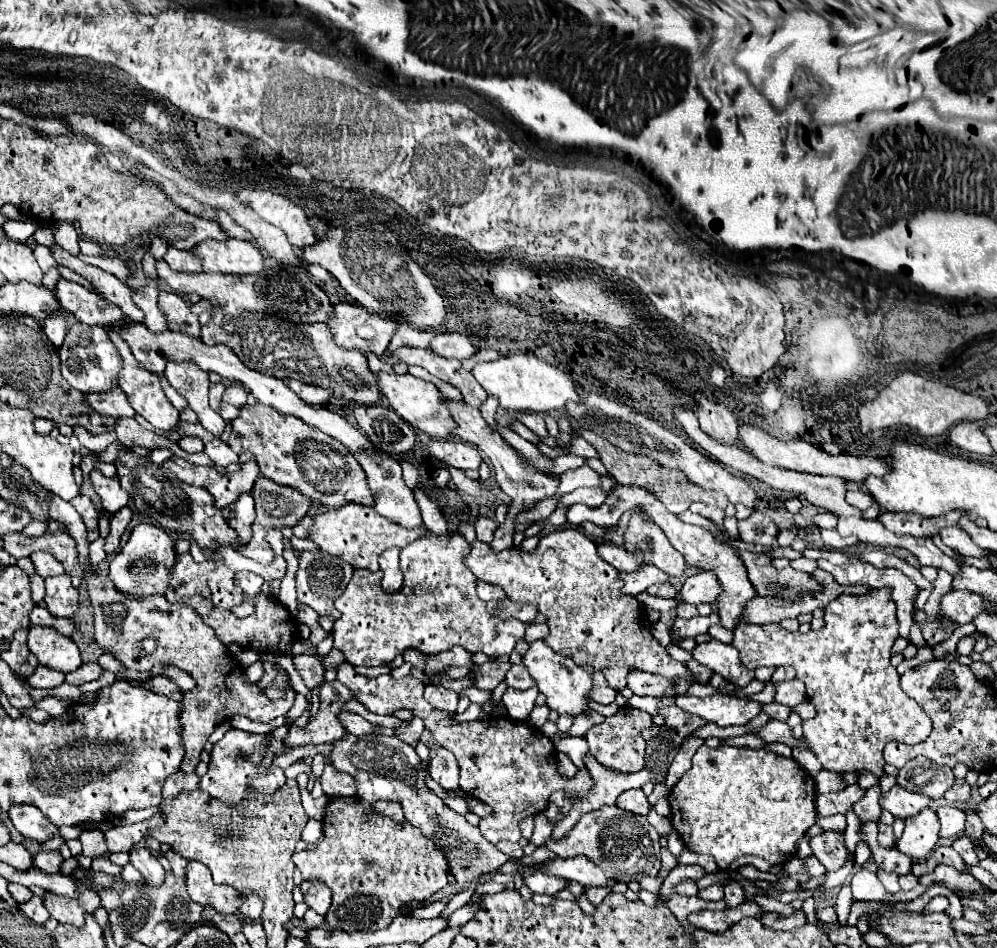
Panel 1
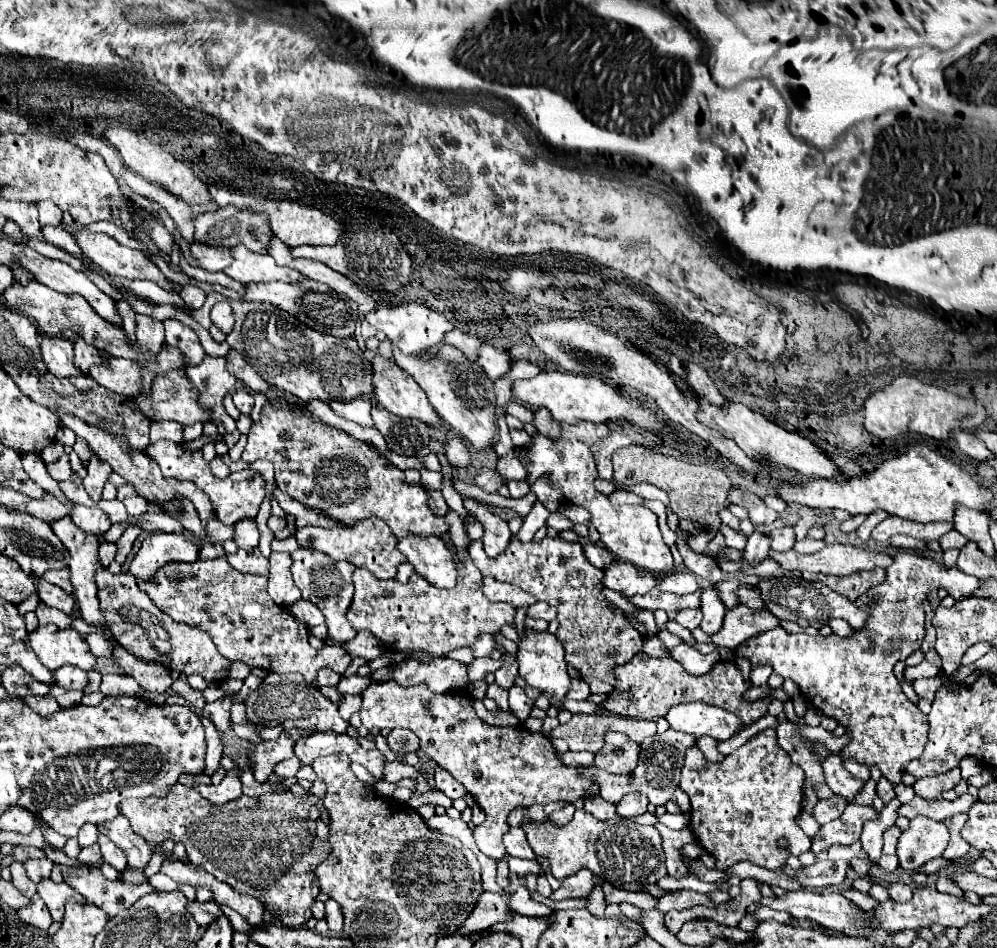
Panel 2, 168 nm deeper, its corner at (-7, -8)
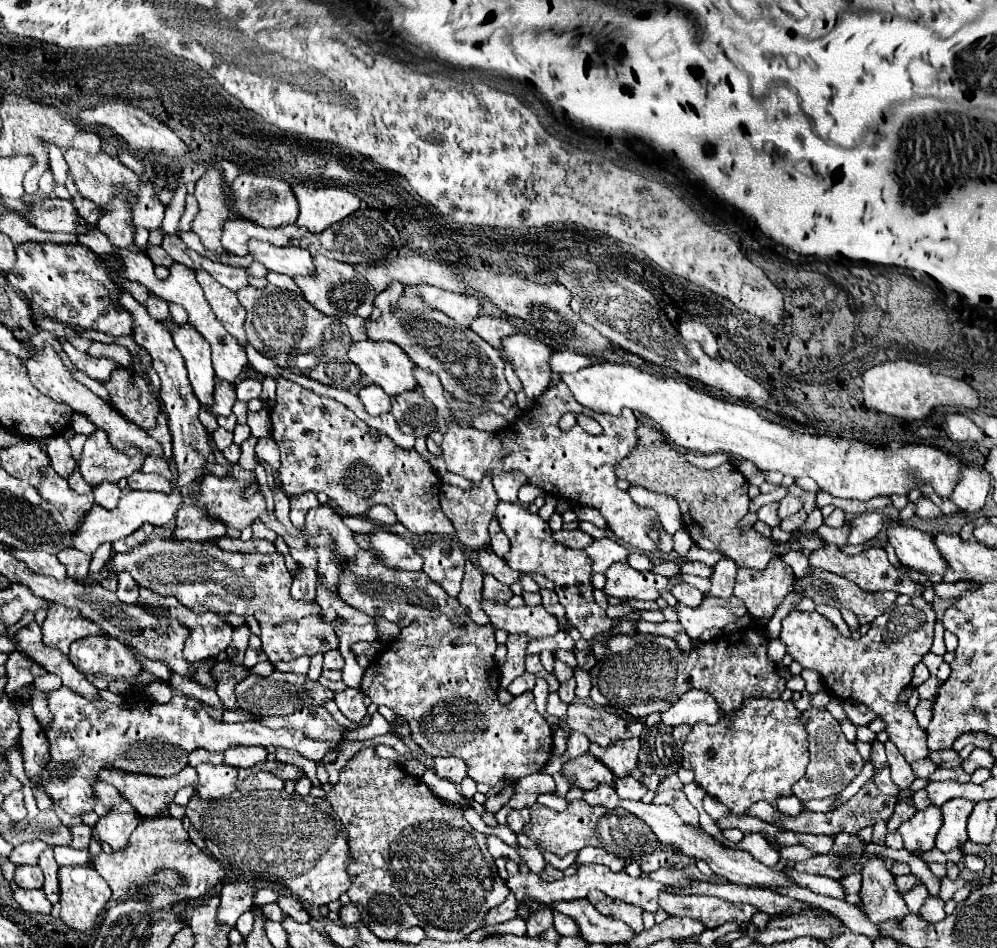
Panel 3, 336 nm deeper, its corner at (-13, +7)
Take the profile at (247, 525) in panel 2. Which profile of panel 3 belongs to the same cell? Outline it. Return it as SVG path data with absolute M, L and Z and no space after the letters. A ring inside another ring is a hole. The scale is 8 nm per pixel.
M256 520L256 522L252 524L252 538L264 538L264 540L268 540L268 542L274 542L274 540L276 540L274 532L266 530L260 520Z

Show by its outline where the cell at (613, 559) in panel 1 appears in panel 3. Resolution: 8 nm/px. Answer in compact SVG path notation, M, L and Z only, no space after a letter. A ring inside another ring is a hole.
M560 530L560 532L552 532L554 542L568 546L568 548L586 548L586 544L590 544L590 540L594 540L592 536L588 536L586 532L580 530Z

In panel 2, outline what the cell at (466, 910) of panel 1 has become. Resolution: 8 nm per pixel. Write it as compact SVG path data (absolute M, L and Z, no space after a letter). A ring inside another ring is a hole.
M526 886L518 888L518 890L512 895L509 906L510 908L526 916L543 916L549 915L554 910L544 904L533 902L529 897L529 892L526 890Z

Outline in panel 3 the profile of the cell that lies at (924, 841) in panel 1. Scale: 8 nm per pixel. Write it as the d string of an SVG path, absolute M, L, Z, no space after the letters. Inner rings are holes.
M938 806L918 810L910 820L902 822L898 832L902 834L906 850L932 850L934 838L942 826L942 812Z

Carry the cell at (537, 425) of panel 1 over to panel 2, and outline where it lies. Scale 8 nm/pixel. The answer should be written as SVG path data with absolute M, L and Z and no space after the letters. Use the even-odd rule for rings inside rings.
M514 401L508 403L506 413L512 415L512 417L516 417L516 419L520 419L522 423L532 423L532 419L534 419L534 413L532 413L528 407L524 407L524 405L520 405L520 403L514 403Z

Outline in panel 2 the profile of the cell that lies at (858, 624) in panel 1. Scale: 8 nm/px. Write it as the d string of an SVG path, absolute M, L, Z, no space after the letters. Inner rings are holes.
M900 551L886 569L886 581L854 601L858 609L868 613L868 619L862 629L852 631L852 637L838 637L836 633L828 637L790 635L782 627L776 627L738 645L736 655L748 659L752 665L772 665L772 653L782 653L778 663L782 675L798 683L814 709L834 717L846 729L850 741L838 755L866 767L878 767L890 783L900 783L900 767L920 757L928 743L928 715L904 695L892 669L896 661L916 651L924 639L922 599L932 587L944 587L956 601L962 601L974 595L980 579L964 575L956 567L946 569L914 551Z

